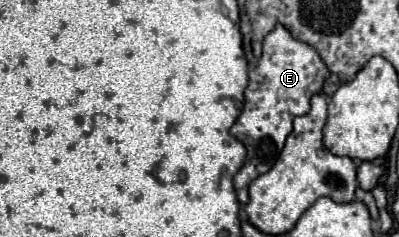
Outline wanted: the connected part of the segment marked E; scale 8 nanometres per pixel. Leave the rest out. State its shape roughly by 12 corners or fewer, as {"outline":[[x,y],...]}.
{"outline":[[284,25],[266,35],[230,133],[248,185],[276,163],[330,69]]}

